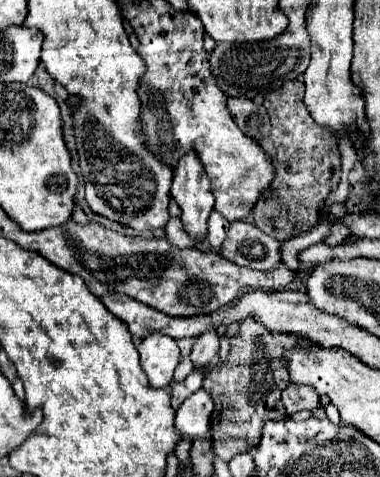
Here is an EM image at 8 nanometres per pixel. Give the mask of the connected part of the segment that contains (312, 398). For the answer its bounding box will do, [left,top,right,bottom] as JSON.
[282,385,320,415]

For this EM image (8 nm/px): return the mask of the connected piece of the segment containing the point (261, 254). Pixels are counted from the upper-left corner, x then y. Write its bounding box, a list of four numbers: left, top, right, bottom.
[222,221,282,269]

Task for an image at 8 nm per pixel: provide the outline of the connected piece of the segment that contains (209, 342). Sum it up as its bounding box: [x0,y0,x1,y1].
[190,329,218,369]

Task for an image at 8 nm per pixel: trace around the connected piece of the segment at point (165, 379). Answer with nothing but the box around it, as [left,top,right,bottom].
[138,333,180,389]

